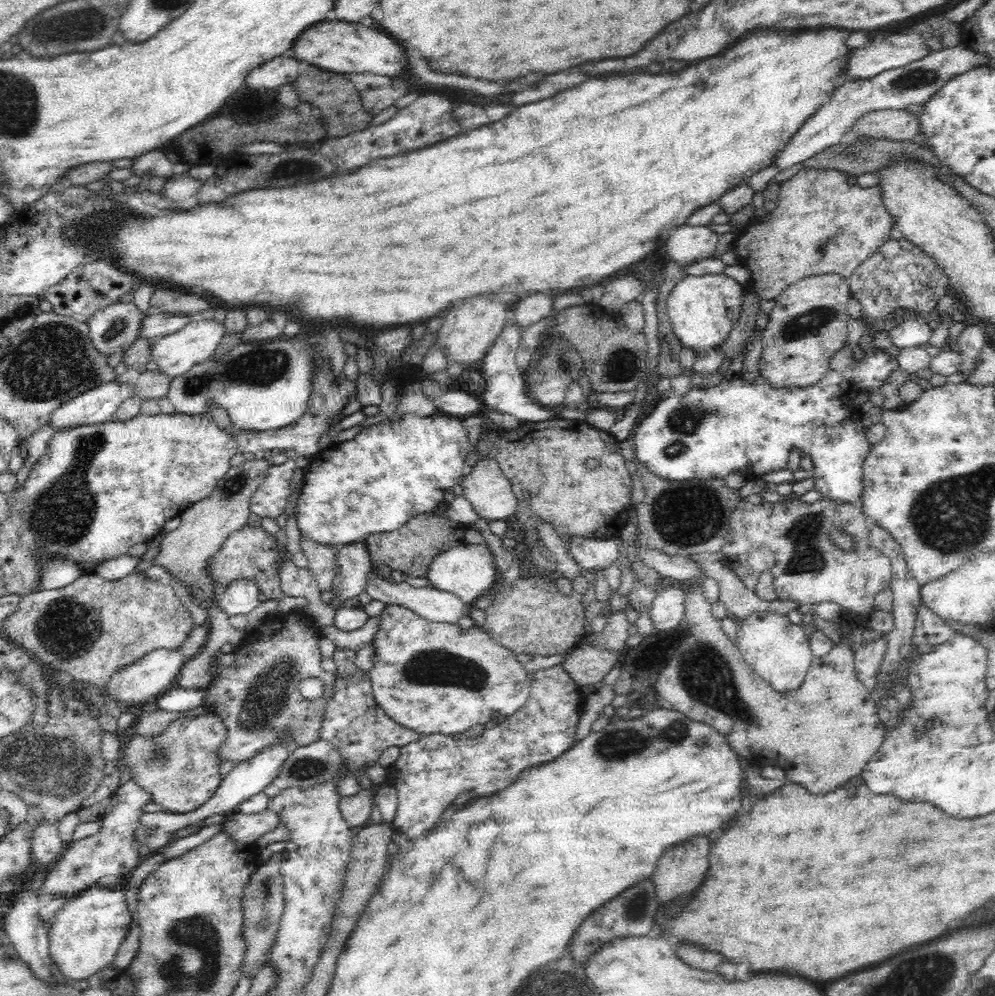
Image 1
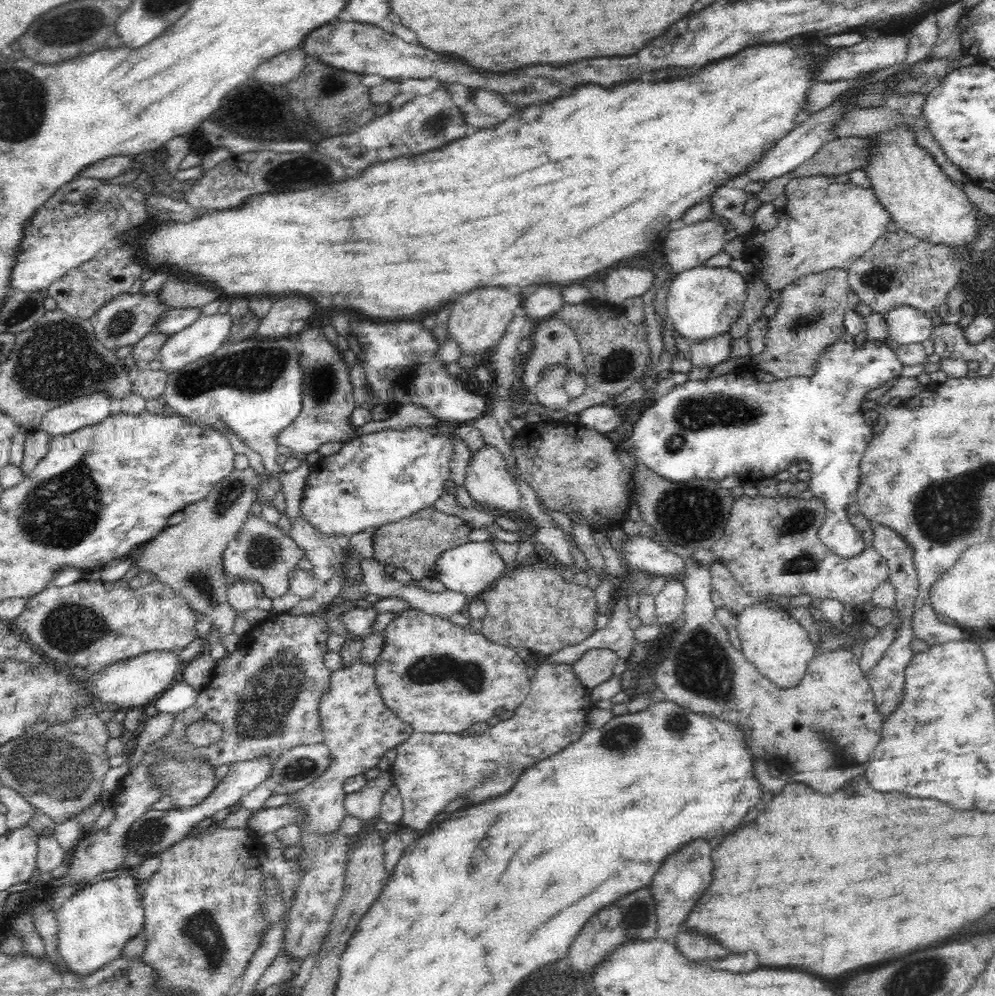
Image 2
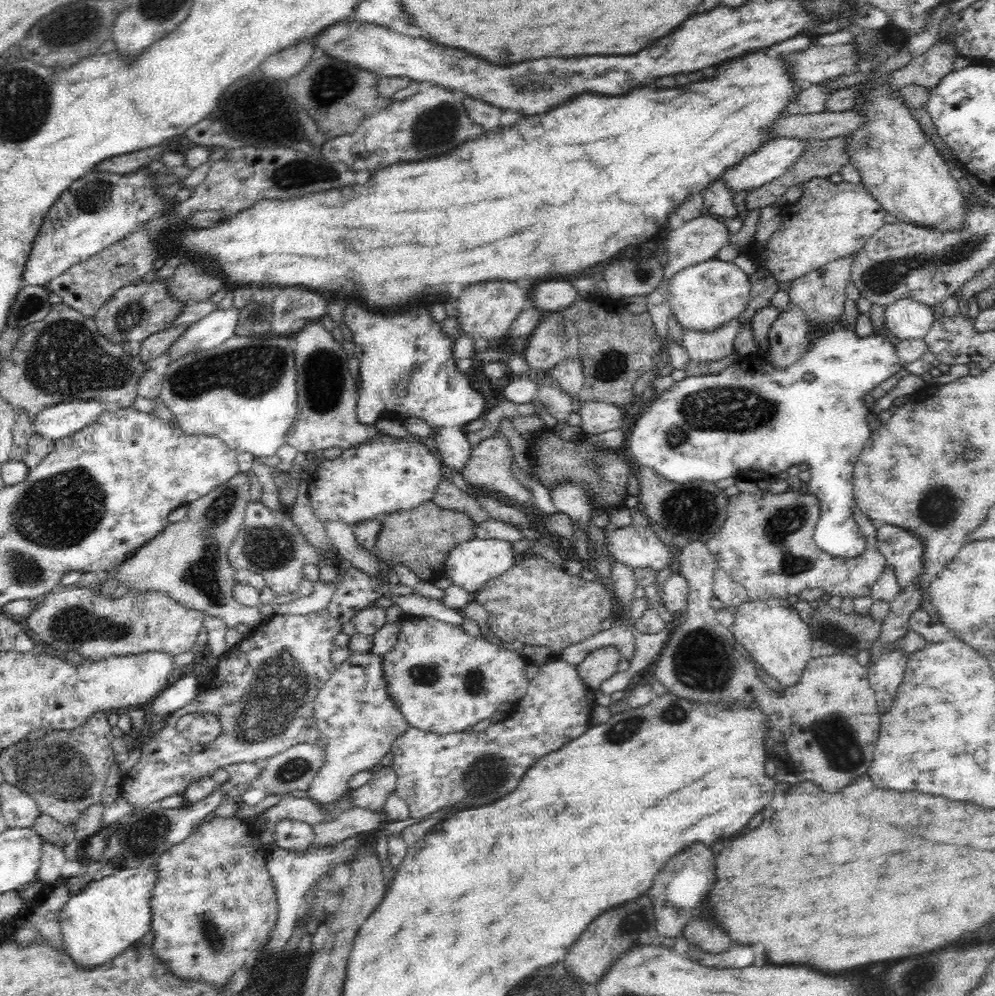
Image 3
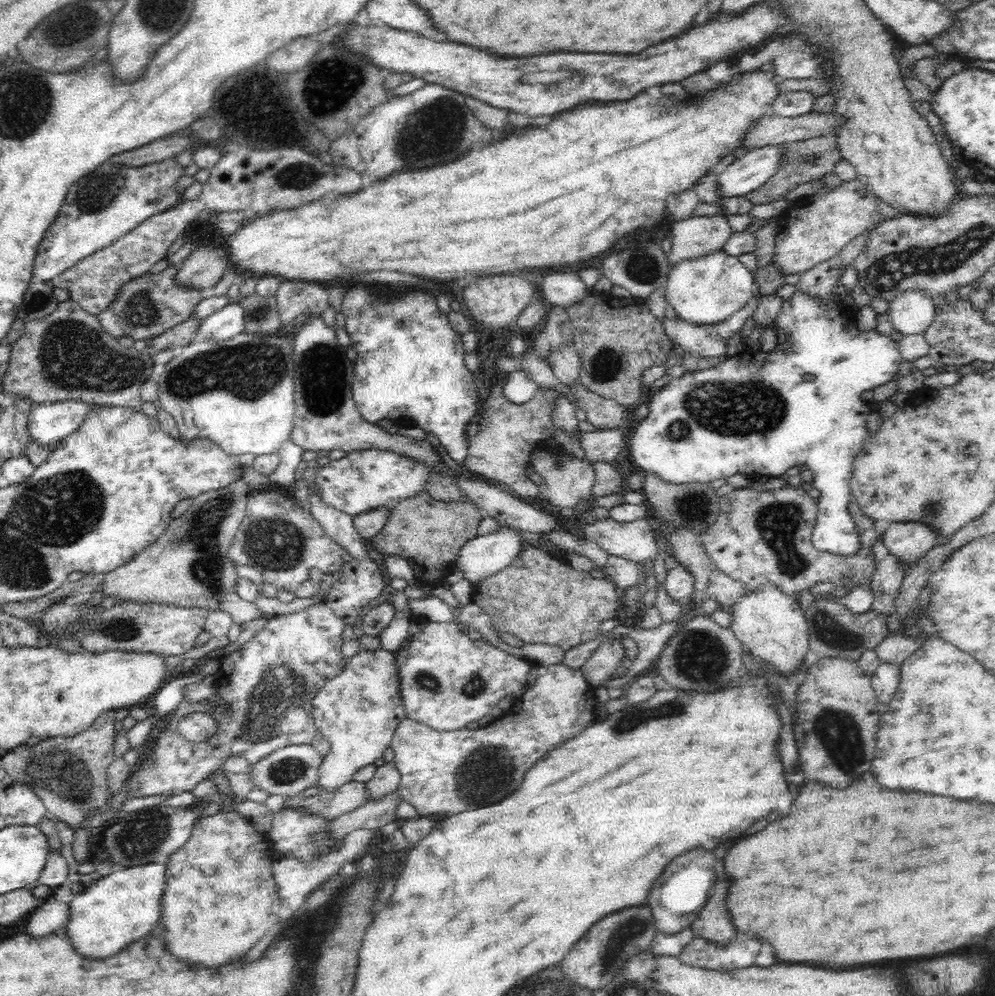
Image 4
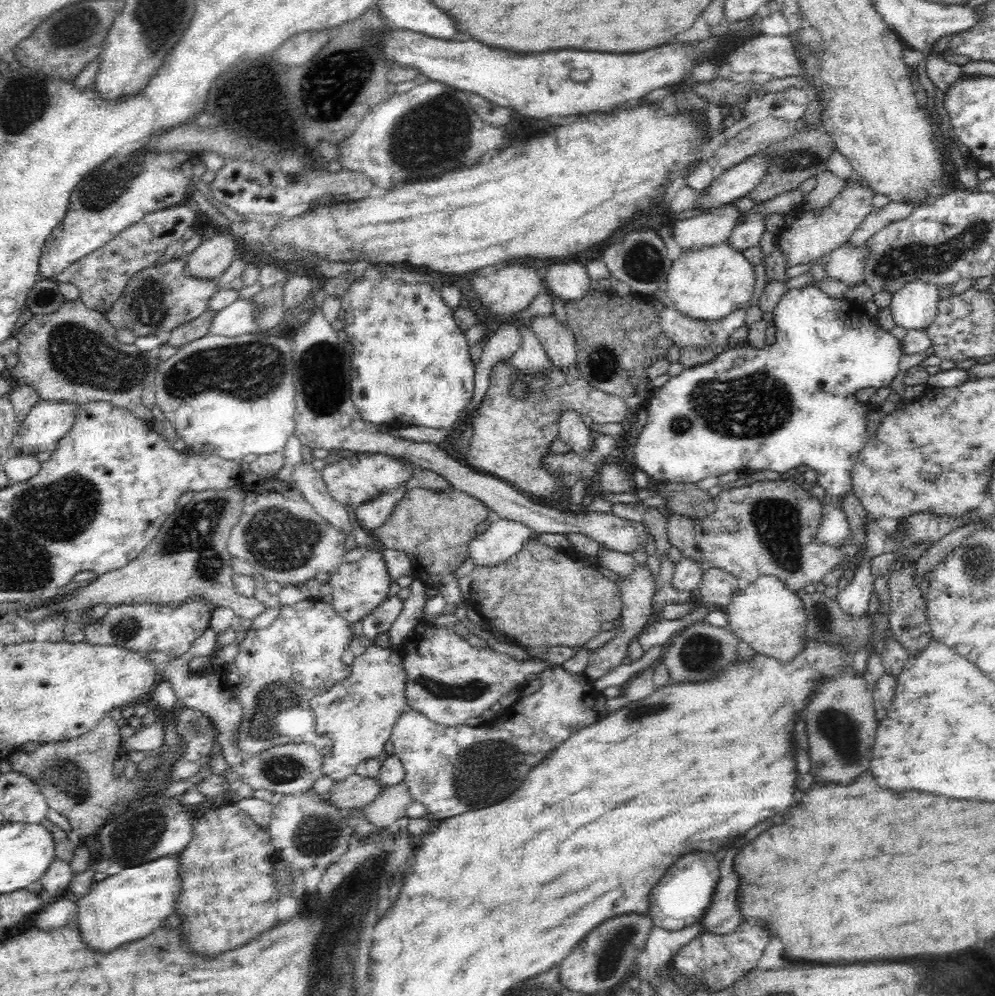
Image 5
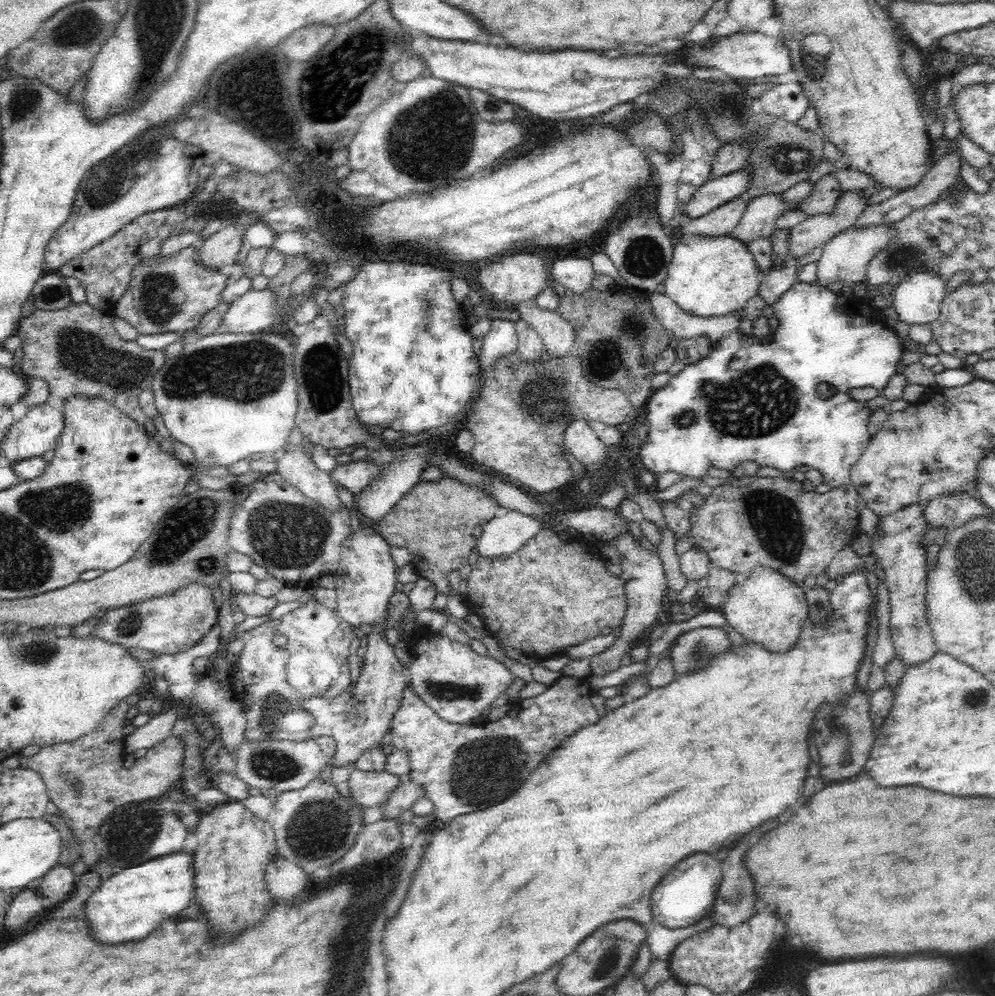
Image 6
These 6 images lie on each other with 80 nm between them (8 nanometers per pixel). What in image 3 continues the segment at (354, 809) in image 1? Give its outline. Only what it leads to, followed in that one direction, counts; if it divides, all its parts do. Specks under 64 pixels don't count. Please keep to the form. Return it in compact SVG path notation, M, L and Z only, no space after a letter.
M390 766L382 767L373 774L372 780L364 786L354 789L351 802L354 808L365 808L366 810L378 810L382 808L385 800L391 792L395 792L397 776Z

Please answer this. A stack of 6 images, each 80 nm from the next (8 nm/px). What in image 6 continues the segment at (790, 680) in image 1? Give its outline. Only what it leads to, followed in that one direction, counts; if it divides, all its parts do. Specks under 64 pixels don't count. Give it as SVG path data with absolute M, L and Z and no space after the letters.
M754 566L743 583L728 590L726 602L719 610L732 627L749 642L755 642L770 652L784 654L800 638L802 625L808 620L809 610L804 596L804 587L796 586L789 578L765 566Z

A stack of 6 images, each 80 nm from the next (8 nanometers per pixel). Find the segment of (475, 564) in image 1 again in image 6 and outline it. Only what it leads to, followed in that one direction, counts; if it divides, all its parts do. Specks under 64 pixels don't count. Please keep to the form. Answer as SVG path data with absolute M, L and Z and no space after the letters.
M508 511L483 525L482 536L476 542L476 552L484 558L500 558L516 553L542 530L540 519L518 511Z

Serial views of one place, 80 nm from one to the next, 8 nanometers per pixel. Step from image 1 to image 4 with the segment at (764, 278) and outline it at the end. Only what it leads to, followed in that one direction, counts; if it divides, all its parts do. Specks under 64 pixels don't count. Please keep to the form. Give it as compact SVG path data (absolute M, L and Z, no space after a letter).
M858 178L843 181L838 188L824 187L822 180L812 182L817 189L809 197L800 198L783 210L777 218L775 248L771 262L786 276L804 273L813 266L834 258L856 236L872 230L882 223L882 214L876 205L876 197L870 194Z

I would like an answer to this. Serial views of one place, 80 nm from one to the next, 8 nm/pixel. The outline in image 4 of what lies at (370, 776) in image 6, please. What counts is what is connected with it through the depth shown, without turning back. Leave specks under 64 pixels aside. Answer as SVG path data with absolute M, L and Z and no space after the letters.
M350 780L328 792L320 792L317 795L305 797L286 797L282 808L301 808L311 814L319 814L323 818L332 820L352 812L367 802L365 782Z

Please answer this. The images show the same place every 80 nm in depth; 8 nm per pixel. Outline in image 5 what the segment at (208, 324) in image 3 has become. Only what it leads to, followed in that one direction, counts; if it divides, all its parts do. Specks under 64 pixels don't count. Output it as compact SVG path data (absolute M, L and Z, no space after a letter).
M253 296L248 299L236 299L236 302L230 304L226 308L219 310L212 317L208 335L216 335L216 336L228 336L235 337L239 334L250 334L254 333L257 330L257 324L255 321L255 302L251 300Z

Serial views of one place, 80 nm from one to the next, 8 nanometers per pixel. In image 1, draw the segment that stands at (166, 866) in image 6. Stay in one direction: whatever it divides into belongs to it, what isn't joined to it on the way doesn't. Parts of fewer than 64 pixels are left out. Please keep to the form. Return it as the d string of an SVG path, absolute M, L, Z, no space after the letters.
M124 877L113 889L95 883L78 896L68 899L50 920L49 954L64 978L85 980L114 962L132 922L124 897L124 890L128 888L126 880L127 877Z

